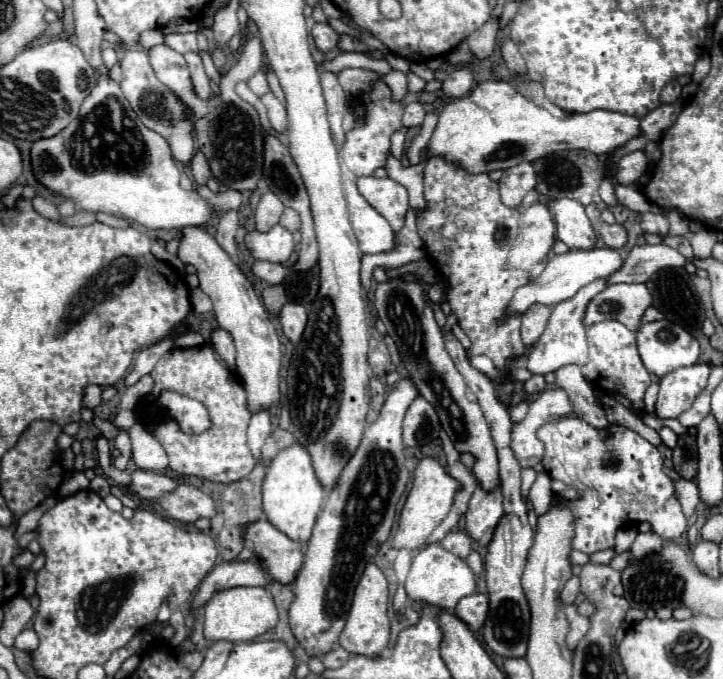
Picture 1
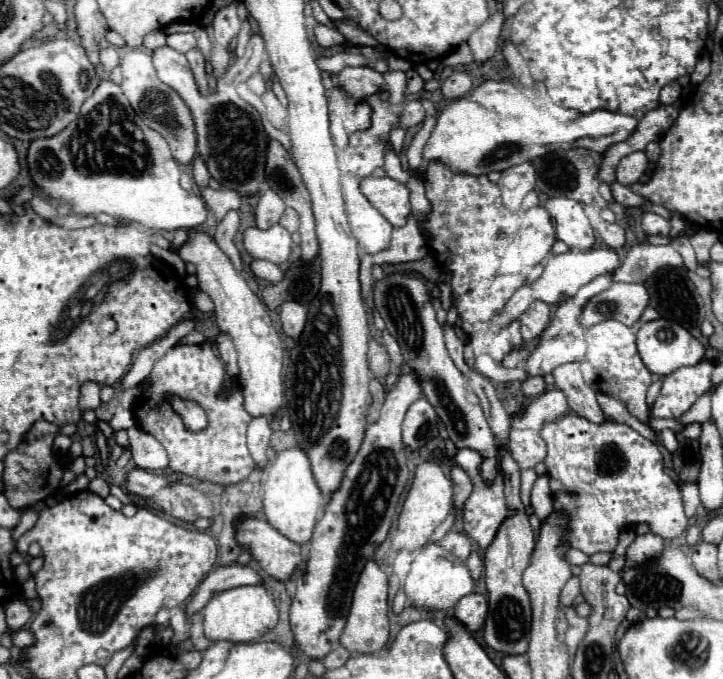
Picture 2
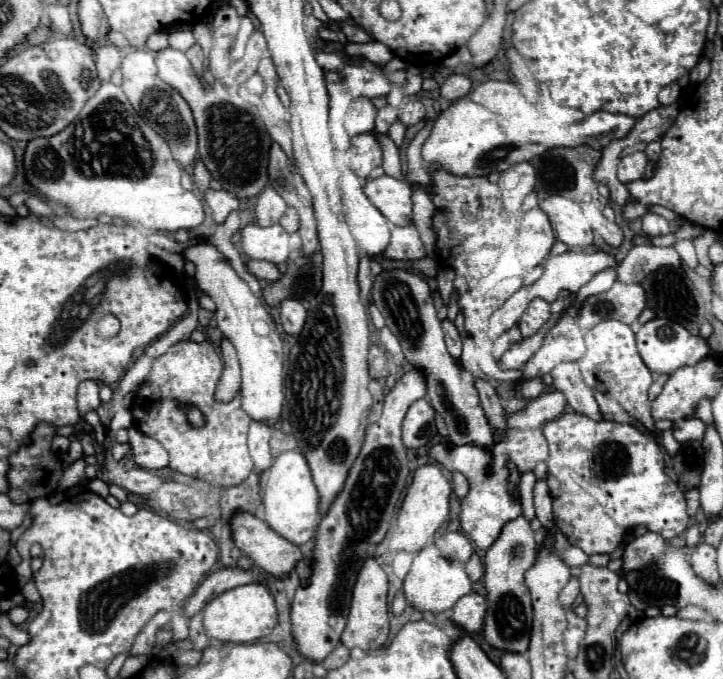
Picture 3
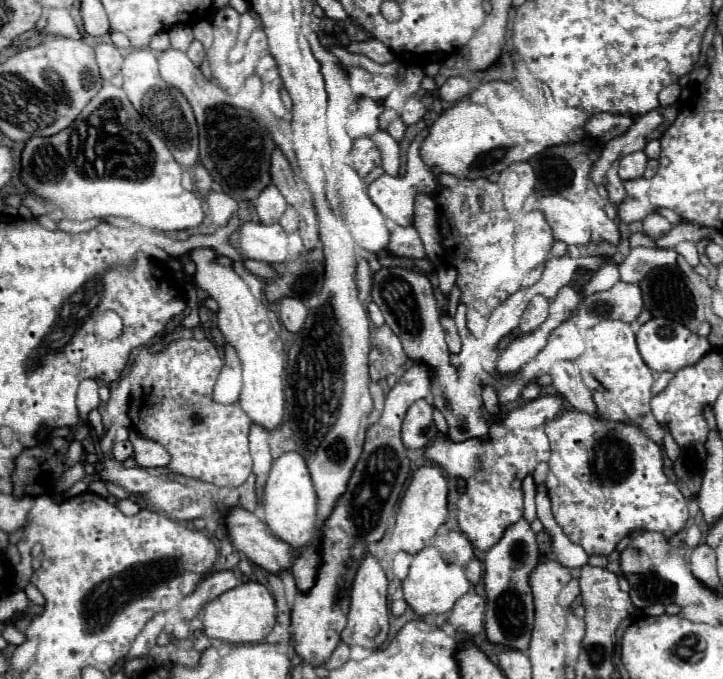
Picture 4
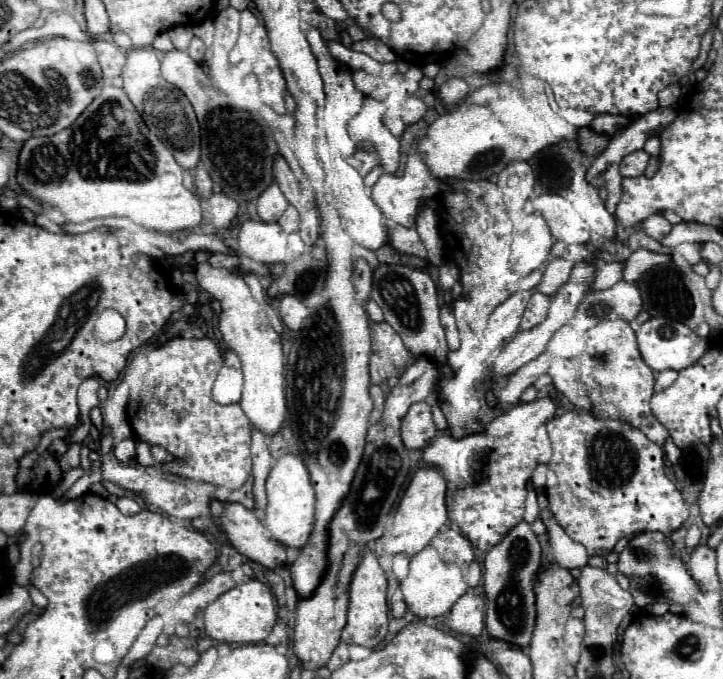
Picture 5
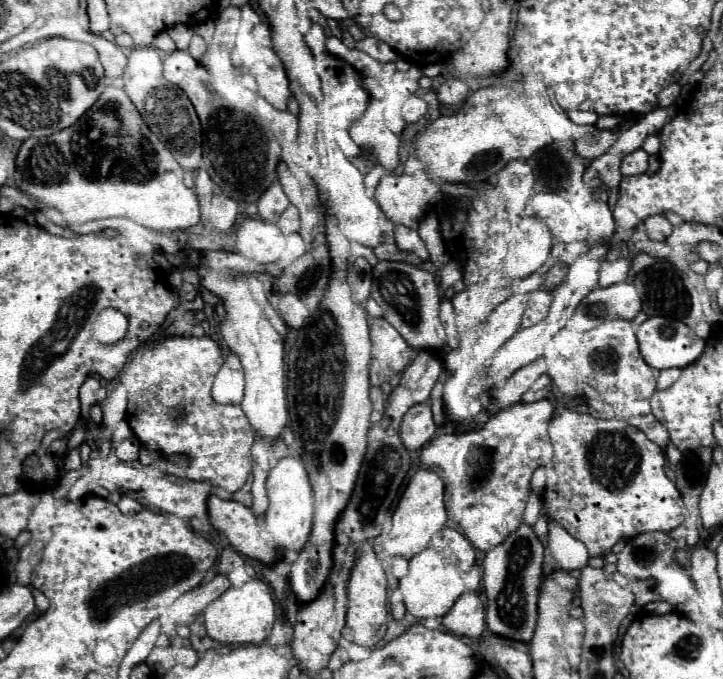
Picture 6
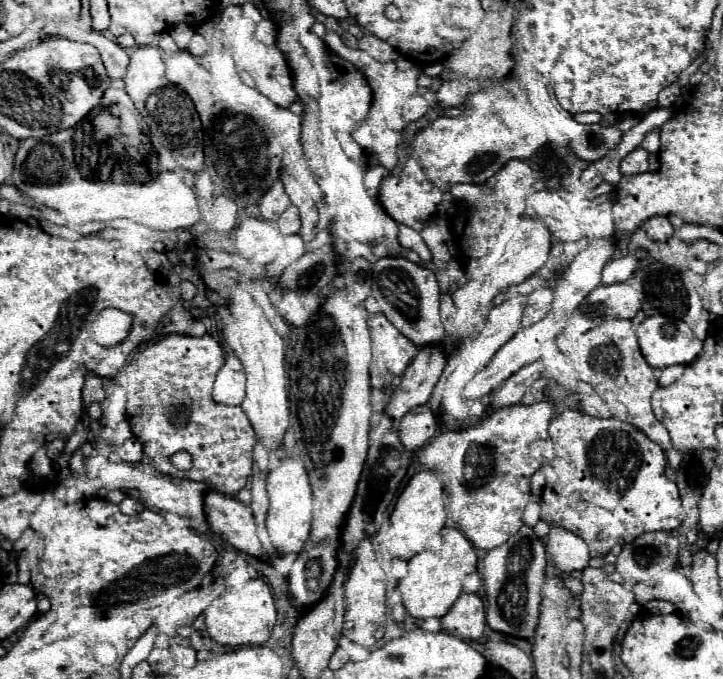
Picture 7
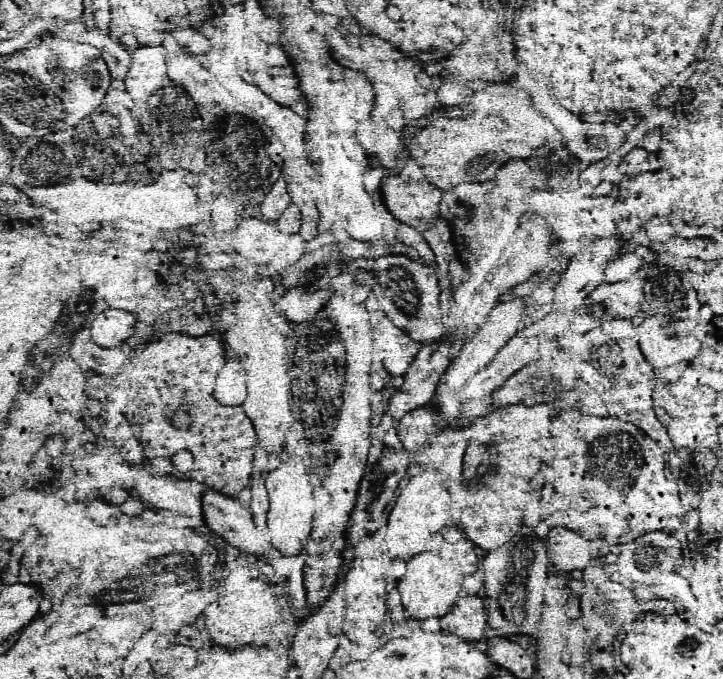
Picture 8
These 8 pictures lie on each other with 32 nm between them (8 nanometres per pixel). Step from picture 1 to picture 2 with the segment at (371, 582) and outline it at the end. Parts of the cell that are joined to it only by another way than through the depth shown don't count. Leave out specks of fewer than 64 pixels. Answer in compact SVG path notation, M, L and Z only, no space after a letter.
M368 562L360 574L360 580L354 588L352 596L352 608L348 614L346 628L340 636L340 644L348 652L360 652L360 654L374 654L386 648L390 634L390 620L388 620L388 578L378 568L376 562Z

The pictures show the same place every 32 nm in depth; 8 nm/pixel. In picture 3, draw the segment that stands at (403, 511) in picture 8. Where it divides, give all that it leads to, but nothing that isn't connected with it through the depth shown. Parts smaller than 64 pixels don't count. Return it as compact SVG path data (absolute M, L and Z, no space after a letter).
M428 462L428 464L420 466L414 472L414 480L412 480L412 484L408 488L408 494L402 502L402 508L398 512L396 532L390 538L390 550L392 552L398 552L398 550L418 552L420 548L424 548L432 540L438 526L448 520L450 496L452 496L452 484L446 478L442 466L436 464L436 462Z

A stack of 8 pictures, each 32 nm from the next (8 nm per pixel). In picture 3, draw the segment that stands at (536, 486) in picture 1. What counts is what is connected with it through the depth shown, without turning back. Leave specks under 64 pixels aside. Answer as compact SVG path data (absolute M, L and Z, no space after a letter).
M538 480L534 486L534 508L536 508L536 518L542 522L542 526L554 524L552 498L550 498L550 490L548 490L546 480Z

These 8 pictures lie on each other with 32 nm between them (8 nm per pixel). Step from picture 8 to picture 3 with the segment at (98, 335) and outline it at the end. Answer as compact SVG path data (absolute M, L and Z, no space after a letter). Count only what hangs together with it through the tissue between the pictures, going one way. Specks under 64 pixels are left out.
M112 314L102 316L100 322L98 322L98 334L100 334L102 338L112 338L112 336L118 332L118 328L120 328L120 322L118 322L118 318L112 316Z

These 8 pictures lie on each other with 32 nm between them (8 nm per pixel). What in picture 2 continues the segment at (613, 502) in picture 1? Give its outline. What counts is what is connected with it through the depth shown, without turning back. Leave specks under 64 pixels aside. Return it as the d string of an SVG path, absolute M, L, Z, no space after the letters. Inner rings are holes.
M566 414L544 424L540 438L548 446L544 458L548 476L564 484L564 490L554 496L554 508L568 514L568 542L572 548L578 548L588 556L596 552L614 552L618 532L642 522L664 540L678 538L688 528L678 486L664 474L658 446L642 438L636 430L616 422L598 426L582 416ZM570 492L576 496L570 496Z

